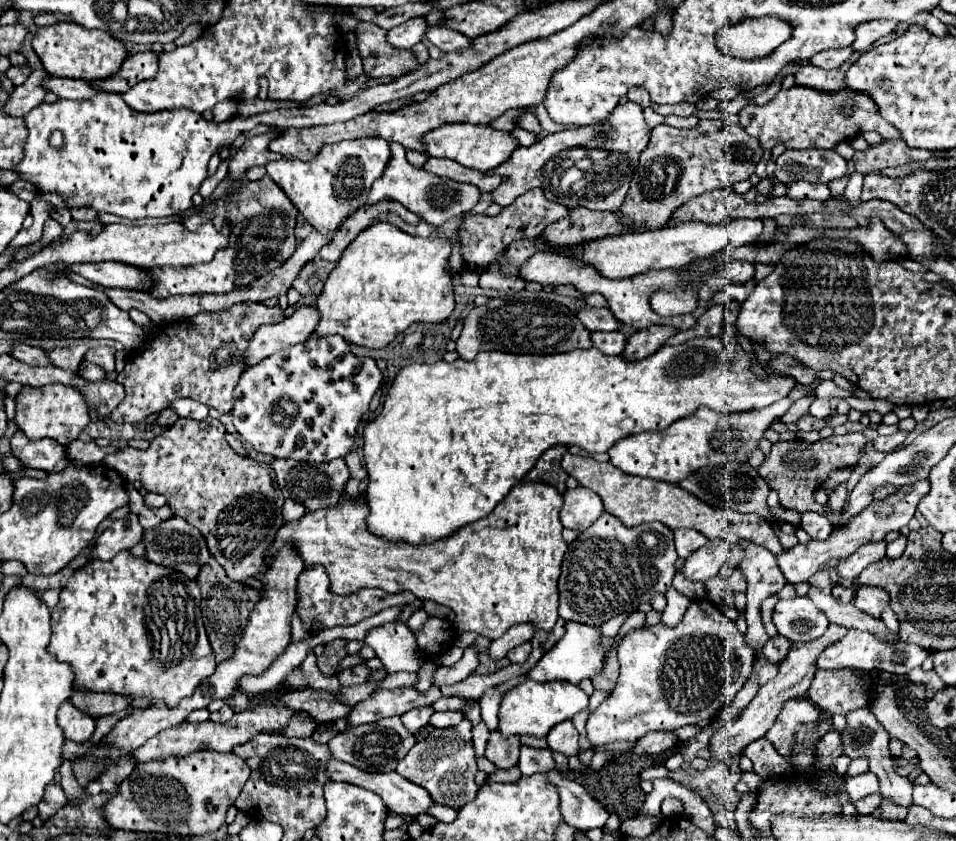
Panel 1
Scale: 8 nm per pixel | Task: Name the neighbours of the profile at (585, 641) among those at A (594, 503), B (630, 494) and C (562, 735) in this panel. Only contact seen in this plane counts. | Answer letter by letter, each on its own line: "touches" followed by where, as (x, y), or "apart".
A: apart
B: apart
C: apart

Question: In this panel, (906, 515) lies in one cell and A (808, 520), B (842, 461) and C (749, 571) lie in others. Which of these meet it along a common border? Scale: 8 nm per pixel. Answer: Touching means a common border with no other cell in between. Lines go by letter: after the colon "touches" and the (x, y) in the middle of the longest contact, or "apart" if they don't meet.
A: touches (824, 539)
B: apart
C: touches (780, 569)

